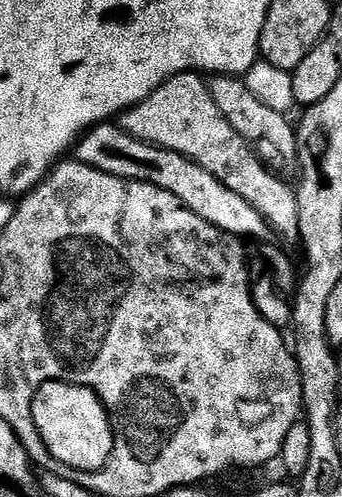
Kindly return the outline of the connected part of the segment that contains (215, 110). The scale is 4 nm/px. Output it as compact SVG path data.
M184 72L159 86L143 102L122 112L119 126L127 134L139 138L148 144L177 152L194 160L203 170L215 174L227 190L235 190L239 198L247 198L264 221L274 224L279 231L296 229L299 210L297 193L288 188L286 181L265 167L253 145L248 144L231 122L223 118L223 110L215 104L211 90L204 75Z

